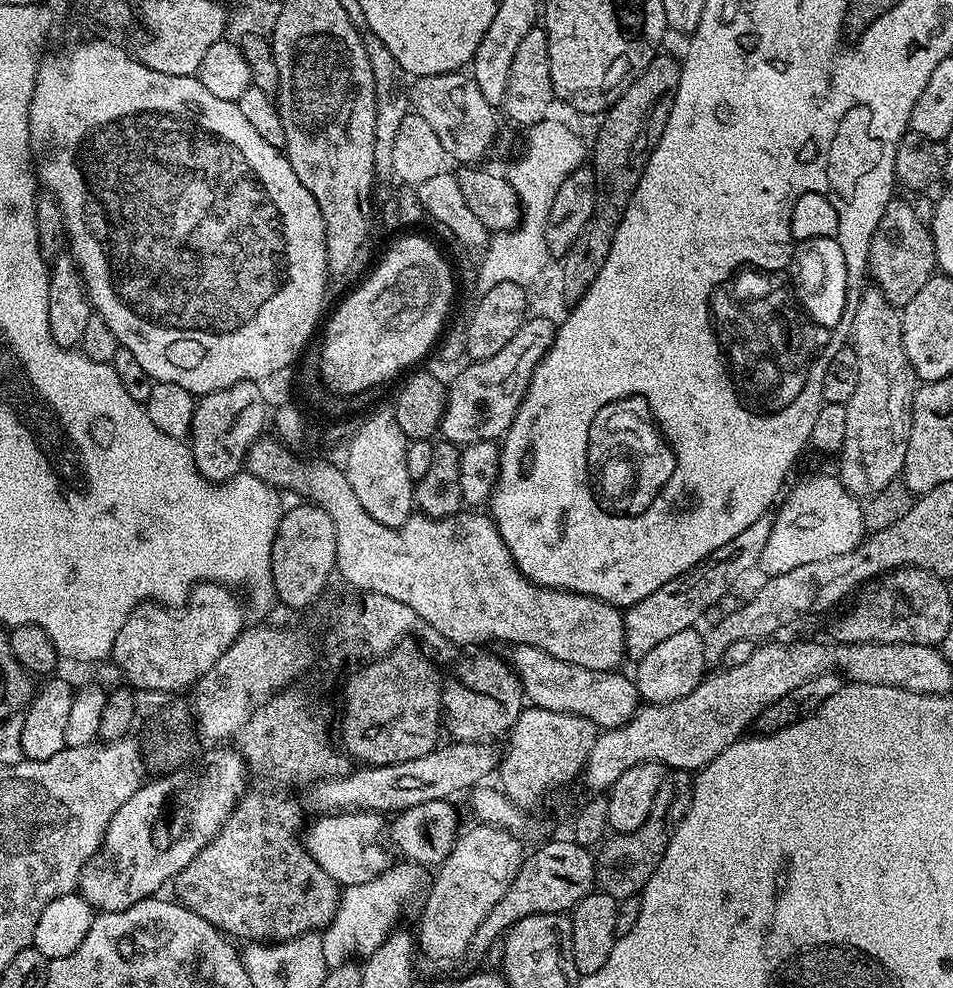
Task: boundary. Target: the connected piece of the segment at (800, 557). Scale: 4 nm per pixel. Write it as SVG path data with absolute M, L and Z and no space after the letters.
M835 475L812 476L790 492L788 501L786 496L779 505L780 513L775 513L770 539L766 550L762 550L758 568L764 571L765 577L786 574L786 570L806 566L806 562L818 562L818 558L846 554L857 548L866 536L861 501L846 491Z

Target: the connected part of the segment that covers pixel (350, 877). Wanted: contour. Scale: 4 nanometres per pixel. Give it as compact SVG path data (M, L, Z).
M341 812L339 814L320 814L315 817L316 821L312 825L305 827L302 832L304 841L304 849L310 854L310 858L314 858L314 862L318 862L318 866L322 870L326 870L326 874L330 874L330 878L334 878L336 883L349 888L350 886L358 886L358 882L370 882L370 878L374 878L378 874L382 874L390 867L390 859L388 860L389 849L380 845L380 835L385 835L386 820L379 812Z

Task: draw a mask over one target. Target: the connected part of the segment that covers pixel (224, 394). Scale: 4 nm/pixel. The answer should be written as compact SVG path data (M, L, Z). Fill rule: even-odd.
M243 380L196 400L190 447L196 468L205 480L223 482L245 467L250 446L265 431L264 392L260 388L263 387L257 381Z

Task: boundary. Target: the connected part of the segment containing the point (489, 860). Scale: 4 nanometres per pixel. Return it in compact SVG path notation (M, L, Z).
M476 822L473 825L457 835L456 844L435 869L436 877L433 880L431 877L423 897L418 952L432 964L448 964L469 955L478 926L486 914L490 914L494 902L506 894L526 855L526 848L520 845L521 837L517 833L497 828L495 824Z

